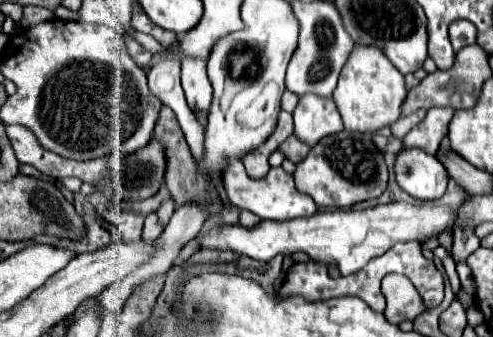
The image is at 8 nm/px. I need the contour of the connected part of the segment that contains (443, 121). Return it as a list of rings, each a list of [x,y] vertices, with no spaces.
[[[449,106],[431,108],[427,112],[425,120],[419,122],[419,126],[415,126],[403,138],[403,144],[405,146],[417,146],[417,148],[425,150],[427,154],[435,154],[441,140],[447,136],[447,128],[449,128],[451,118],[453,118],[453,108],[449,108]]]

